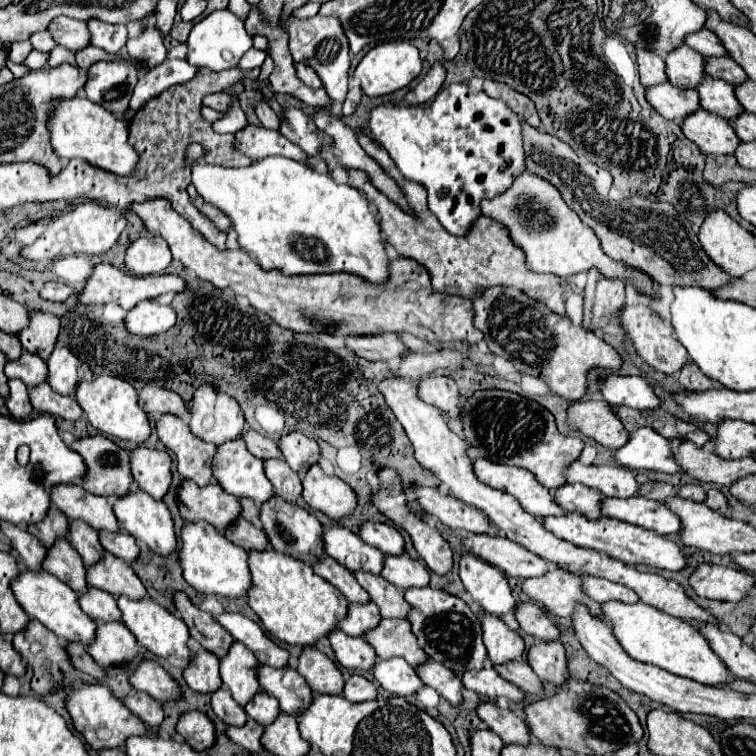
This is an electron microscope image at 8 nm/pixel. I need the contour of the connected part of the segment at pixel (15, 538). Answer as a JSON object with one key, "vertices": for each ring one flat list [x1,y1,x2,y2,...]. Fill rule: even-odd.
{"vertices":[[2,524,2,532,10,538,12,548,20,554,30,570,42,570,42,560,46,560,48,550,30,532,14,524]]}

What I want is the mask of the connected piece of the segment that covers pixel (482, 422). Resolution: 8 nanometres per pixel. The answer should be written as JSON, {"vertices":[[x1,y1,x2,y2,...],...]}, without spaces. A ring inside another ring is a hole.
{"vertices":[[476,390,464,404,460,404,462,436,476,450,478,456,526,468,546,488,558,488,564,480,564,468,582,452,580,436,564,436,554,424,554,416,538,402,506,390]]}

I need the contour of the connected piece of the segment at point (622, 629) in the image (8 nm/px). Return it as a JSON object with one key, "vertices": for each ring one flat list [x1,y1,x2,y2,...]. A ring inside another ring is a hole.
{"vertices":[[610,600,608,604,602,604,602,620,612,628,616,640,628,652,628,656,640,662,660,666,676,676,692,678,696,682,710,686,730,682,734,678,728,672,728,668,720,662,720,658,710,650,706,638,696,628,692,628,688,622,680,618,660,612,658,608,652,608,644,602,620,604]]}

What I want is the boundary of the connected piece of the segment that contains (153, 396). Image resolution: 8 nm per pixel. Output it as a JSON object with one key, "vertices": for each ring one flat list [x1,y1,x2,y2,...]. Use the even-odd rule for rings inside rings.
{"vertices":[[144,388,138,392,138,404,140,408,150,416,162,416,162,414,176,414,188,420,188,404,172,390,166,388]]}

